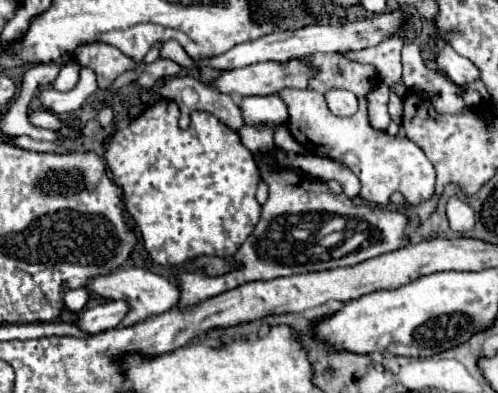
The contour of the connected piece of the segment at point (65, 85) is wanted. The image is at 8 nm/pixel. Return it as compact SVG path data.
M65 62L57 80L53 82L53 88L59 92L69 92L77 86L79 82L79 66L75 62Z

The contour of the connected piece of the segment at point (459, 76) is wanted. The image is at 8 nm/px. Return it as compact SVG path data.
M449 44L437 54L437 64L459 86L463 86L467 82L475 82L481 78L479 68L469 58L459 56Z

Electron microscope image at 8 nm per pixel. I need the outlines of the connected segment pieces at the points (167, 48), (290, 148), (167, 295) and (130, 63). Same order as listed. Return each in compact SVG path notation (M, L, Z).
M167 40L167 42L163 44L163 48L161 48L161 56L177 62L177 64L183 66L183 68L193 68L191 56L181 48L181 44L179 44L177 40Z
M281 126L275 130L275 146L285 150L285 152L293 152L293 154L305 154L305 150L301 148L301 144L297 144L297 140L293 140L291 132L287 130L287 126Z
M125 266L125 268L117 268L105 276L95 276L93 280L89 280L85 284L85 288L89 292L99 295L103 298L127 300L131 310L125 316L121 326L133 326L137 322L143 322L147 318L153 318L161 312L167 312L169 308L173 308L179 302L179 288L169 282L167 278L153 274L145 268L137 268L137 266Z
M99 42L79 46L73 52L73 58L79 60L83 66L89 66L95 70L99 88L103 88L103 90L107 90L113 84L113 80L117 76L121 76L123 72L137 68L137 62L133 58L121 54L119 48L115 48L111 44L99 44Z

